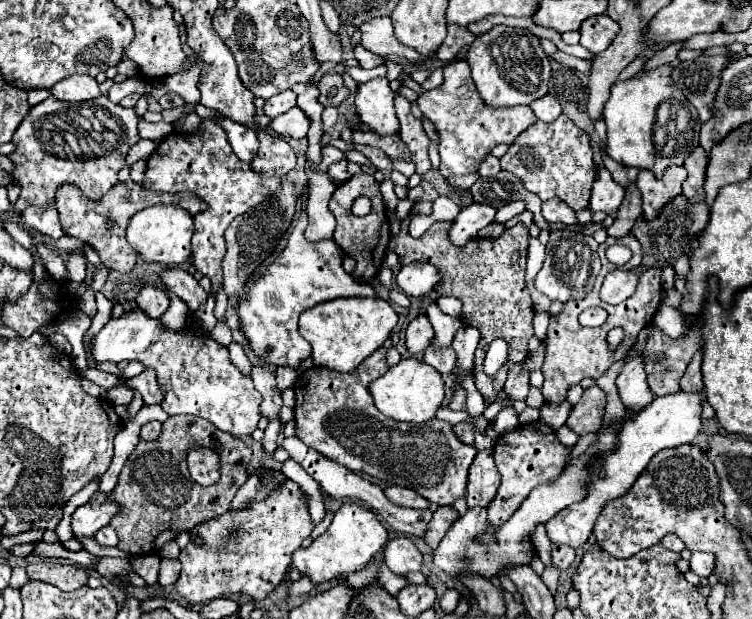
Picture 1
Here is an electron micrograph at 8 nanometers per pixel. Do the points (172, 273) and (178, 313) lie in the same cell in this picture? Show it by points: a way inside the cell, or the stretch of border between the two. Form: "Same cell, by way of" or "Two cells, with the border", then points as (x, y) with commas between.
Two cells, with the border (168, 291), (171, 291), (173, 294), (176, 294), (182, 300), (182, 303), (185, 303), (189, 307), (189, 310), (194, 315)

